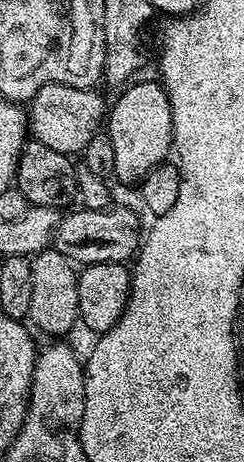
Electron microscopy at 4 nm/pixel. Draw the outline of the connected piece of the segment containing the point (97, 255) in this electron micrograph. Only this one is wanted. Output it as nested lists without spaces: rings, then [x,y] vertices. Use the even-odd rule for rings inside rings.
[[[110,206],[103,210],[81,208],[70,216],[64,215],[57,227],[55,246],[64,256],[78,265],[119,264],[138,251],[143,240],[143,228],[137,216],[129,208]]]

